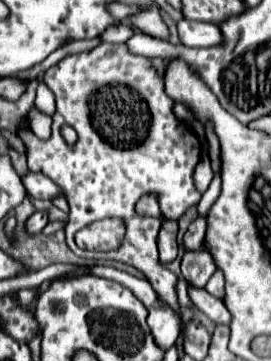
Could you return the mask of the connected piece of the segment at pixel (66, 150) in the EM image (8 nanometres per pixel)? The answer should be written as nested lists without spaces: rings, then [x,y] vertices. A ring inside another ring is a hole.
[[[104,42],[88,52],[66,56],[56,66],[48,68],[44,74],[44,84],[56,96],[56,112],[52,116],[52,136],[48,140],[38,140],[32,132],[26,132],[26,130],[20,130],[18,134],[26,144],[28,168],[32,172],[46,174],[54,184],[58,184],[70,204],[70,216],[68,216],[68,226],[66,226],[68,248],[80,258],[118,260],[118,262],[138,268],[150,280],[158,298],[164,304],[168,304],[174,312],[182,314],[180,304],[178,304],[178,294],[176,294],[178,276],[158,262],[156,240],[158,240],[160,220],[142,218],[142,216],[136,216],[134,212],[134,204],[144,194],[156,194],[158,202],[164,204],[164,214],[176,220],[186,212],[186,208],[200,202],[200,192],[196,190],[192,182],[192,170],[196,162],[200,160],[200,142],[190,130],[184,130],[178,118],[172,114],[172,100],[164,92],[162,76],[154,70],[148,58],[128,52],[124,44]],[[58,126],[72,126],[78,132],[78,142],[74,146],[66,144]],[[114,216],[120,216],[126,220],[126,238],[120,248],[110,250],[110,252],[88,252],[88,250],[76,248],[74,234],[80,228],[84,228],[86,224],[92,224],[94,220],[114,218]]]

